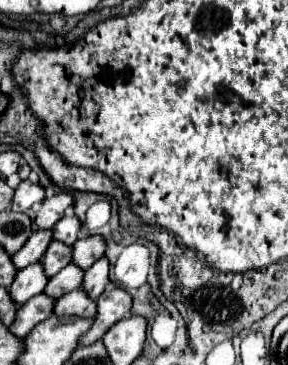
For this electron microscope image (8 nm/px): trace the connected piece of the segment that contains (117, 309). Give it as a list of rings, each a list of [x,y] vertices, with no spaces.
[[[114,284],[108,286],[96,302],[98,302],[96,322],[90,328],[90,332],[82,336],[84,346],[90,346],[96,340],[100,340],[118,320],[130,316],[130,308],[132,308],[132,296],[124,288],[118,288]]]

